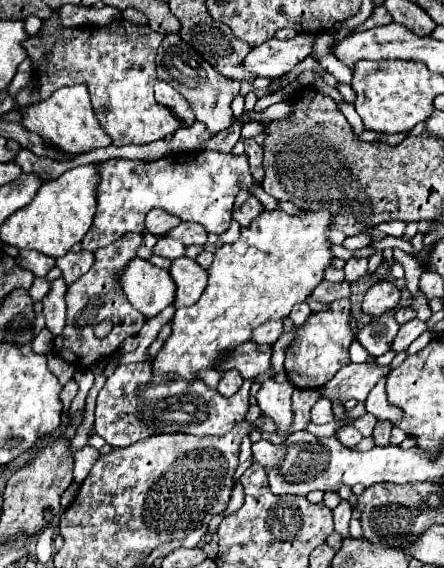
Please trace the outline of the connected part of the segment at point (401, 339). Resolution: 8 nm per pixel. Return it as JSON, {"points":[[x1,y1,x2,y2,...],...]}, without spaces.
{"points":[[420,319,408,321,406,325,400,327,400,331,398,331,398,335,396,335,394,343,392,343,392,351,396,351,396,353,406,351,408,345,410,345,416,337,420,337,424,331,426,331,426,323,424,323,424,321,420,321]]}

